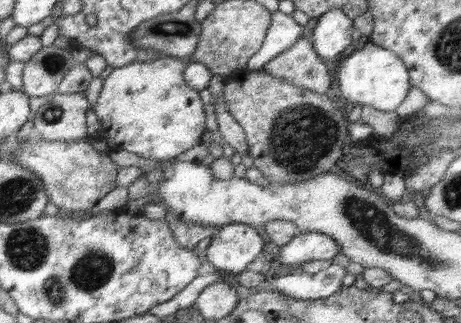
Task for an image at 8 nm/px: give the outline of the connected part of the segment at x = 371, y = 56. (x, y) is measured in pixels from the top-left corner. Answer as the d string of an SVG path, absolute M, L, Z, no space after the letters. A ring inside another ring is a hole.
M368 42L362 49L357 49L335 69L337 74L336 88L341 90L343 98L355 104L370 105L382 112L395 111L412 88L408 70L402 59L395 53Z

